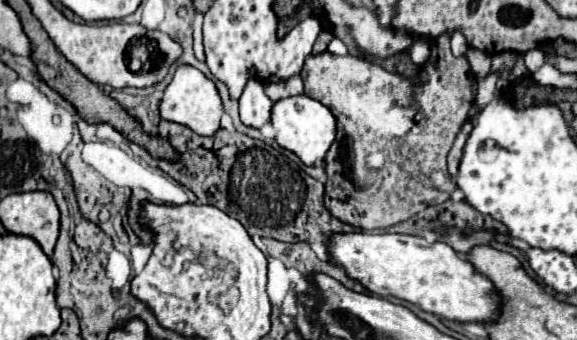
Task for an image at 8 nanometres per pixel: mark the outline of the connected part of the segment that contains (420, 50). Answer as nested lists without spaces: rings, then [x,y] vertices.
[[[420,38],[420,40],[412,42],[410,48],[406,49],[406,52],[410,54],[414,64],[424,64],[428,60],[428,56],[430,56],[430,42]]]

